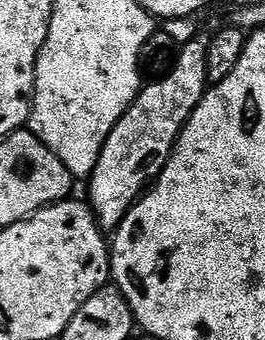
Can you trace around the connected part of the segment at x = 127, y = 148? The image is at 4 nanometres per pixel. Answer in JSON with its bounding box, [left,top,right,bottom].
[88,37,206,233]

